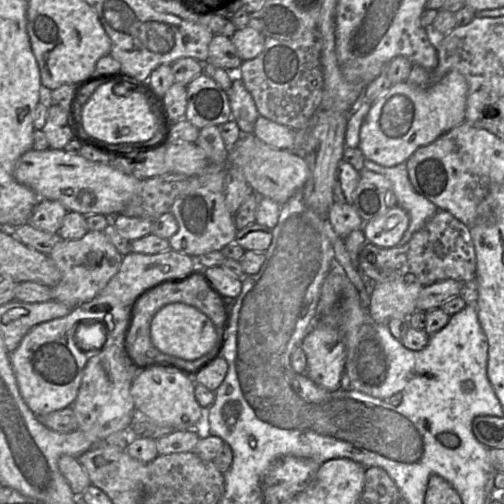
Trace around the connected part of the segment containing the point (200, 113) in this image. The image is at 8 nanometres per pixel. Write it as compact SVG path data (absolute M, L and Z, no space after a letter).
M205 72L189 82L186 90L184 118L197 128L220 126L232 119L227 91Z

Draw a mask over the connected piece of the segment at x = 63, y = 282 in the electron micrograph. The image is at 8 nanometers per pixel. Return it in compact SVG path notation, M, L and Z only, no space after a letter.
M89 230L82 238L76 240L60 239L48 254L61 273L59 283L52 287L52 300L69 307L75 307L92 300L118 272L122 257L103 231Z

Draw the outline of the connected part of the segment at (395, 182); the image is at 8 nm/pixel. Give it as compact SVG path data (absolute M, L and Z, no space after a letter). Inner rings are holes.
M365 158L364 168L385 176L391 182L397 205L408 213L409 226L398 243L398 246L405 245L436 214L438 208L415 190L409 179L406 162L385 167Z

